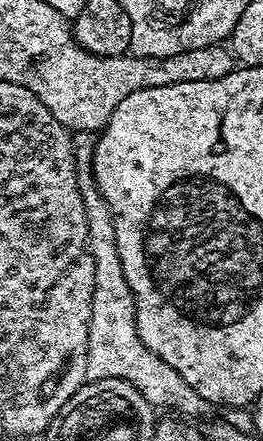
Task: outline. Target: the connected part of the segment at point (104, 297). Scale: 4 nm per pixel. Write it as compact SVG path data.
M101 197L93 198L86 199L86 216L90 222L90 252L96 265L92 315L89 318L87 380L126 380L140 391L152 407L172 407L191 419L213 414L214 405L200 397L176 369L168 366L158 354L152 353L140 341L135 325L134 294L127 285L123 266L120 265L110 210Z

